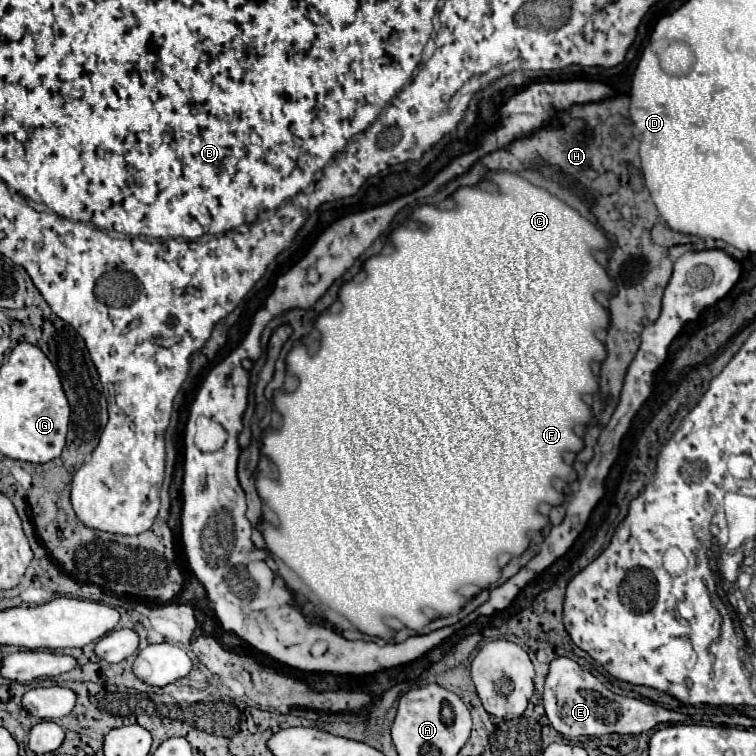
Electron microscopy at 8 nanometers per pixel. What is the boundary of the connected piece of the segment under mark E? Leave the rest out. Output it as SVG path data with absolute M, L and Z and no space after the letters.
M560 657L550 663L550 673L544 685L544 709L548 711L550 725L569 740L579 736L600 737L611 733L636 735L650 731L662 723L675 724L686 719L684 714L651 701L610 693L600 683L600 679L596 679L592 673L588 673L588 669L580 667L568 657Z

